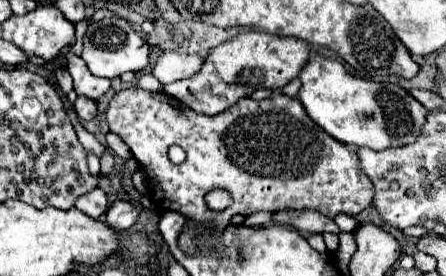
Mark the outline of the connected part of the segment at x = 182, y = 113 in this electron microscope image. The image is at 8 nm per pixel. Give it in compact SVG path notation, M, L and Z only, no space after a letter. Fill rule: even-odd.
M129 87L113 95L107 107L107 125L111 133L119 135L127 143L133 157L139 161L139 167L145 173L149 185L147 195L153 199L155 207L161 211L175 211L185 215L187 225L179 235L179 247L187 255L201 253L199 233L203 229L207 229L211 235L221 235L231 217L237 213L249 217L259 211L277 213L283 209L311 209L323 213L329 219L335 219L339 213L355 217L373 201L373 185L359 169L355 153L343 143L329 137L325 131L321 131L321 127L317 127L307 117L297 97L293 99L283 93L275 93L265 101L253 101L247 97L235 103L231 109L215 117L207 117L187 109L185 105L161 91L151 93L139 87ZM171 145L181 145L187 151L185 163L173 165L169 161L167 149ZM213 189L225 189L231 195L233 203L225 211L211 211L207 207L205 195Z

